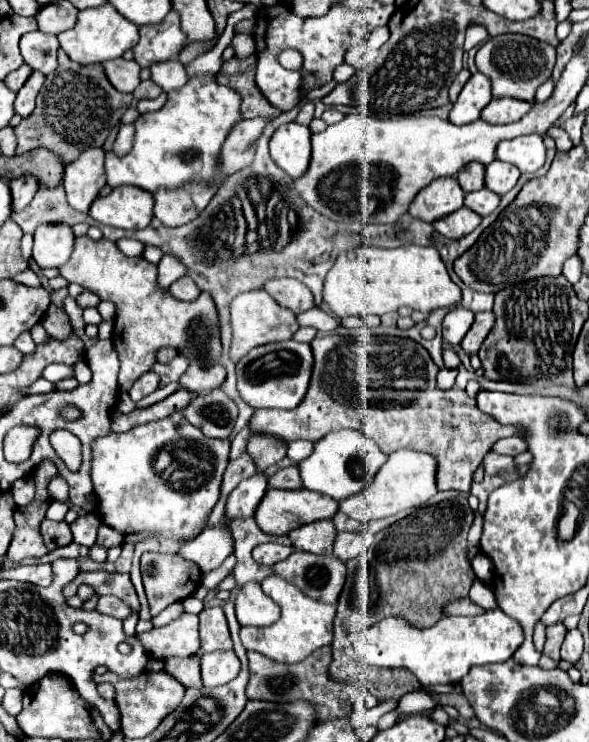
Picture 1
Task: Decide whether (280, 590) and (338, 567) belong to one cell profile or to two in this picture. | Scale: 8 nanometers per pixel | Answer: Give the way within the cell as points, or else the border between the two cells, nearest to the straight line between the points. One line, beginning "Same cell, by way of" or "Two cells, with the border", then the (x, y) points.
Two cells, with the border (275, 574), (288, 581), (288, 583), (299, 587), (299, 590), (302, 590), (304, 595), (322, 601), (322, 603), (336, 606)

